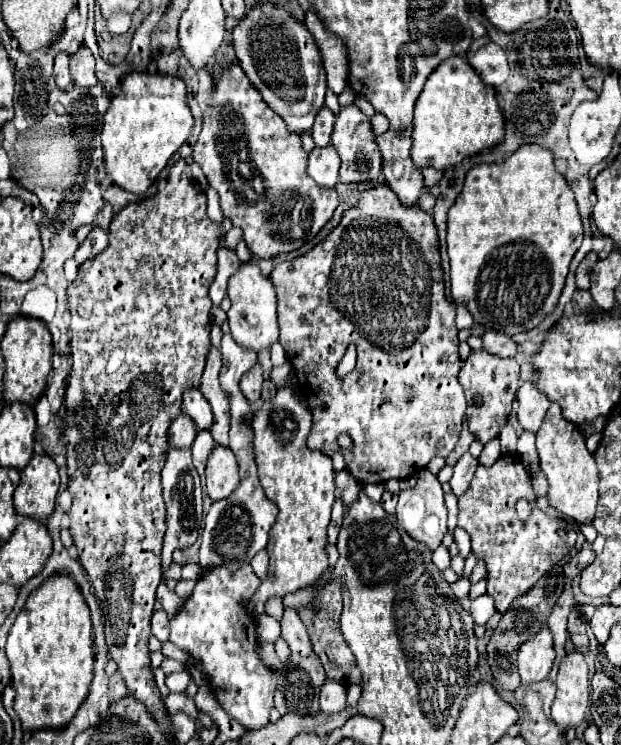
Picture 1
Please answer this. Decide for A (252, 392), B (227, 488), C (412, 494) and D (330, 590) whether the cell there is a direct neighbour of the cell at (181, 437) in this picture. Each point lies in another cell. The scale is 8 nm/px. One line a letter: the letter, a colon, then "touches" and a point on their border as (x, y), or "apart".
A: apart
B: apart
C: apart
D: apart

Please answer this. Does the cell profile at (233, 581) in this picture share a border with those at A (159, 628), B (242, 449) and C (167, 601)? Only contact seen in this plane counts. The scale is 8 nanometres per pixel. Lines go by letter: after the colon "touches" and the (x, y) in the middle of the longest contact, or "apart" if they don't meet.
A: touches (169, 630)
B: touches (226, 567)
C: touches (177, 612)

